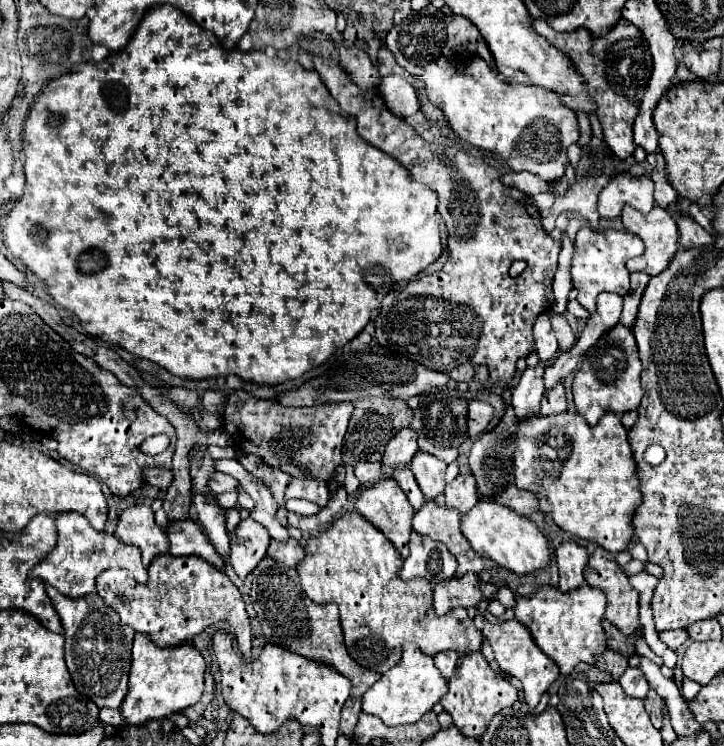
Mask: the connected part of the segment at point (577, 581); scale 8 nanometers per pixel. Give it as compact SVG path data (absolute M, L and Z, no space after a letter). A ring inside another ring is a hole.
M567 541L555 549L555 557L557 557L557 567L559 567L559 577L561 577L559 591L569 593L571 589L581 587L585 583L583 569L589 561L589 553L577 543Z

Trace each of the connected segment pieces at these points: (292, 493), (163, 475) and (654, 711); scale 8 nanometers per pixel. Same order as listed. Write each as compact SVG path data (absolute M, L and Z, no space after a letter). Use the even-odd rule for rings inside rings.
M291 479L285 491L287 499L307 499L311 503L317 503L319 507L325 507L329 491L327 483L319 479Z
M147 469L145 471L145 483L153 485L160 490L167 490L173 481L173 473L167 469Z
M651 689L643 701L645 701L647 713L651 715L653 725L655 725L657 729L661 729L661 727L663 727L663 721L661 721L661 717L663 717L663 699Z

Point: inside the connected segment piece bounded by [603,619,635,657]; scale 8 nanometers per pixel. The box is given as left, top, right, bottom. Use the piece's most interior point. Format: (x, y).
(616, 640)

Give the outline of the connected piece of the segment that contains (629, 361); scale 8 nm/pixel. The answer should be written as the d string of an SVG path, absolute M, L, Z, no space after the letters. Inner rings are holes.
M619 323L609 333L605 333L595 347L591 347L585 353L581 369L575 373L571 391L573 391L573 403L577 407L577 413L583 415L591 427L595 427L601 415L607 411L613 413L637 411L643 397L639 375L641 375L641 361L639 361L635 337L631 329Z

